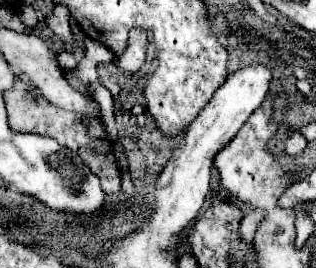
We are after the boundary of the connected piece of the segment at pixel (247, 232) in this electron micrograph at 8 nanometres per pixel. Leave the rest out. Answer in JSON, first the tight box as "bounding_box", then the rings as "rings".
{"bounding_box":[240,211,264,243],"rings":[[[252,211],[252,213],[248,213],[248,215],[242,219],[242,223],[240,223],[240,241],[252,243],[254,233],[256,233],[256,227],[258,227],[258,223],[260,223],[262,219],[264,219],[264,213],[262,213],[262,211]]]}

